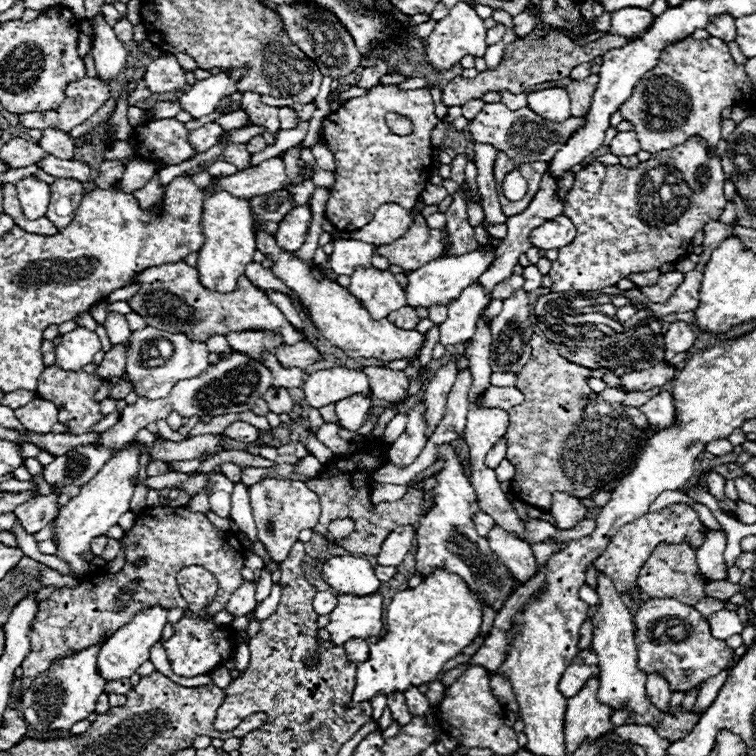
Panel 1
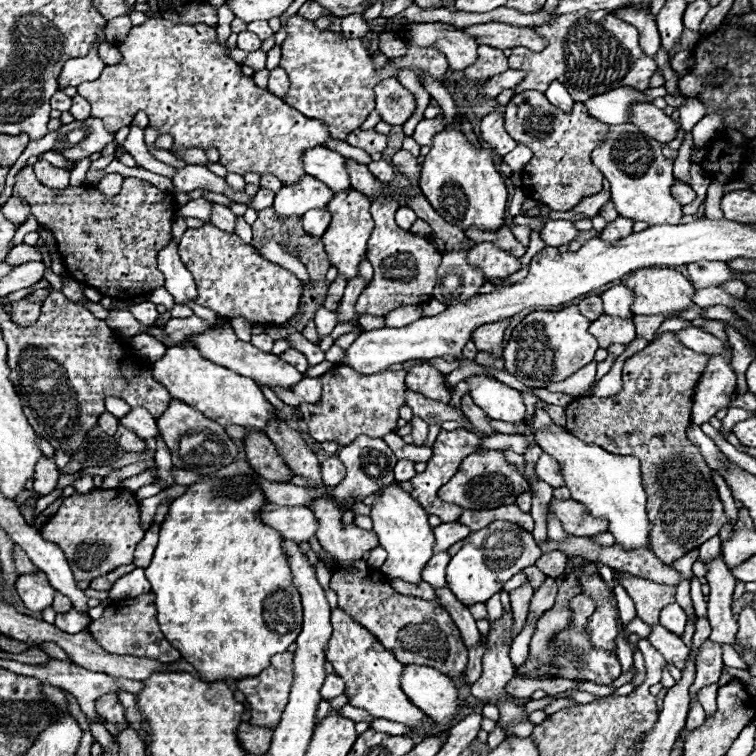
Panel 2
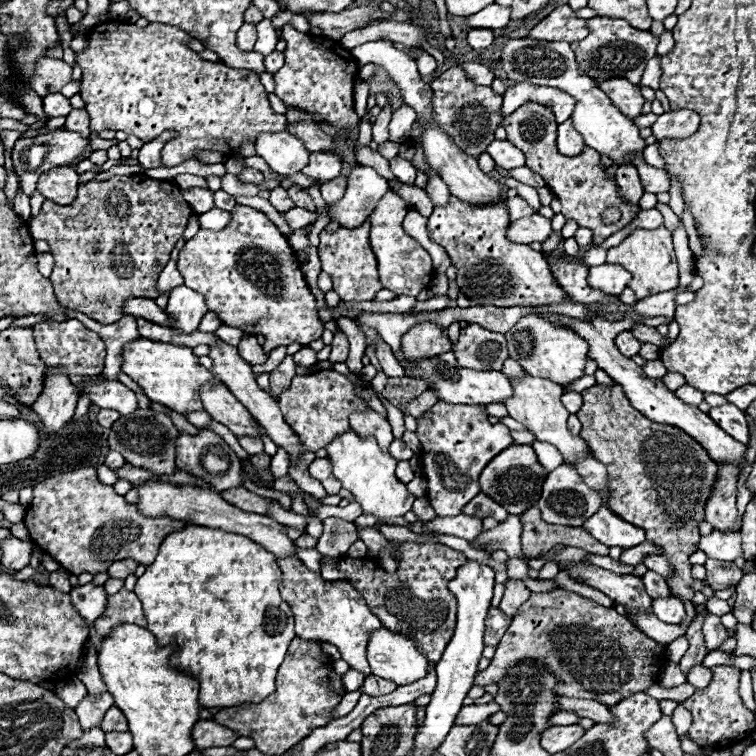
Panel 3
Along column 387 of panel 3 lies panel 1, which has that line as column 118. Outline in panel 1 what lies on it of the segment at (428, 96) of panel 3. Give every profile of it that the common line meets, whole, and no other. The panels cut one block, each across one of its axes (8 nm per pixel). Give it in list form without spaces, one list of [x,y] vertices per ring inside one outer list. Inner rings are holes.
[[[102,14],[92,18],[92,34],[94,34],[94,64],[100,72],[102,80],[114,80],[118,72],[126,66],[128,52],[124,50],[122,42],[116,38],[112,26],[106,24]]]

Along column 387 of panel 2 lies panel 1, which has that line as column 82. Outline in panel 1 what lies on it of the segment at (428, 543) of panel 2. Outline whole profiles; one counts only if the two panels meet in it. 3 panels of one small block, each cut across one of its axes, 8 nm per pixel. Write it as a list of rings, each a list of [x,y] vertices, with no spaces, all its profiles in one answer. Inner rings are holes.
[[[136,440],[130,442],[132,444],[130,448],[124,448],[116,456],[112,456],[102,466],[102,470],[88,484],[80,488],[80,494],[72,498],[56,516],[54,538],[60,542],[56,556],[64,558],[78,576],[86,576],[90,572],[90,564],[80,558],[80,552],[90,552],[88,548],[90,540],[106,534],[108,528],[118,524],[118,518],[130,510],[130,500],[132,500],[134,486],[136,486],[132,478],[136,478],[140,472],[140,452],[134,442]]]

